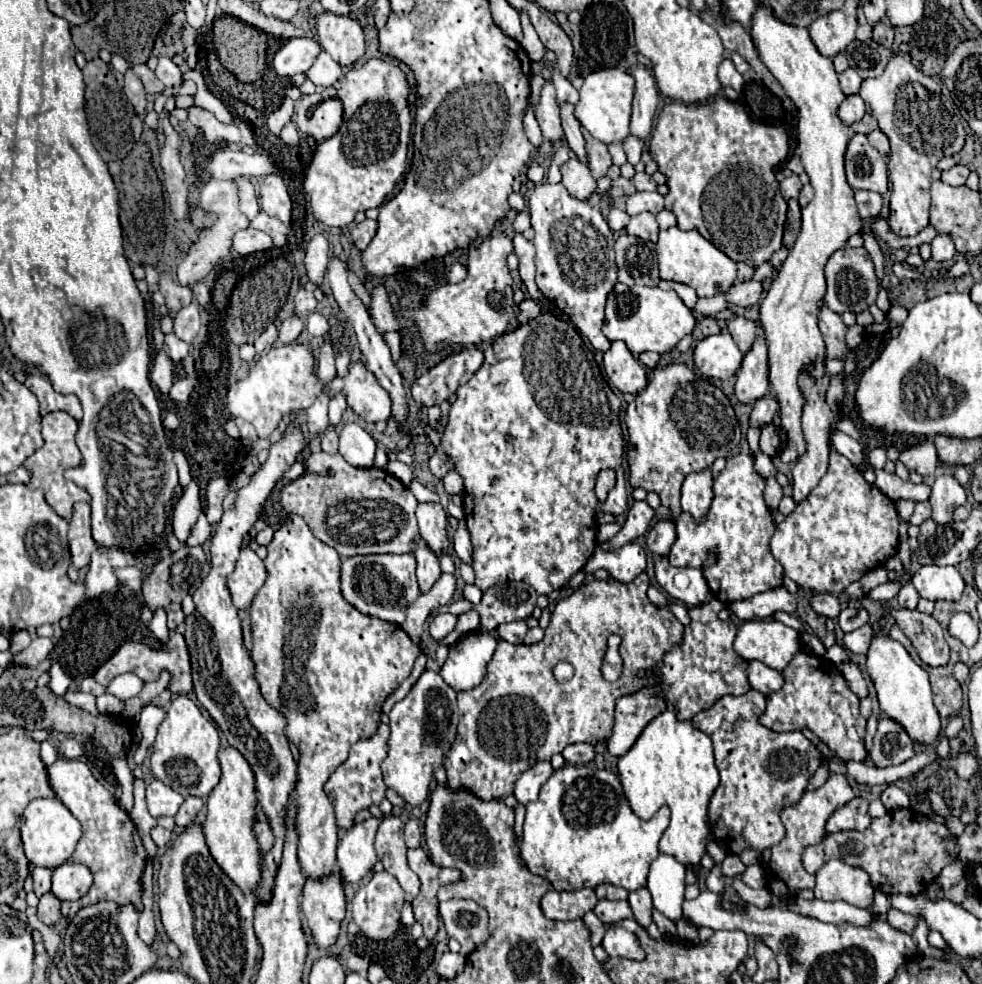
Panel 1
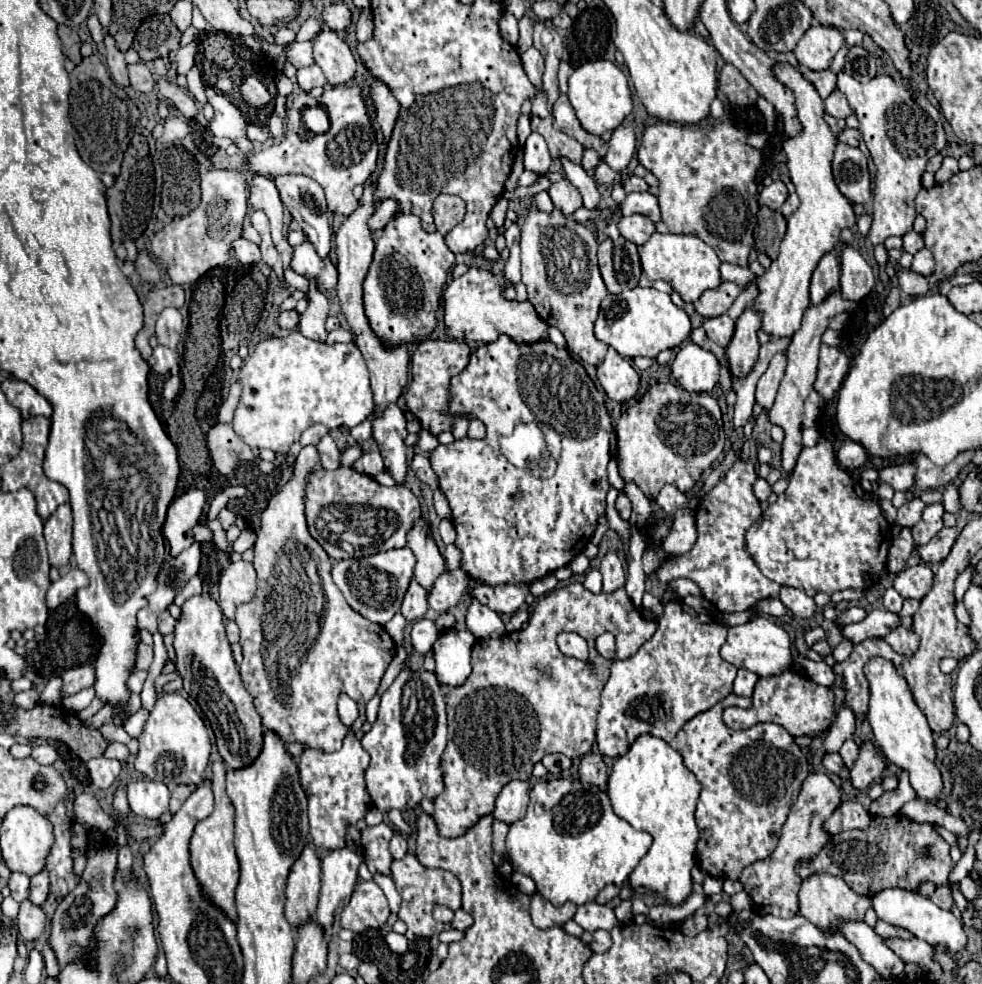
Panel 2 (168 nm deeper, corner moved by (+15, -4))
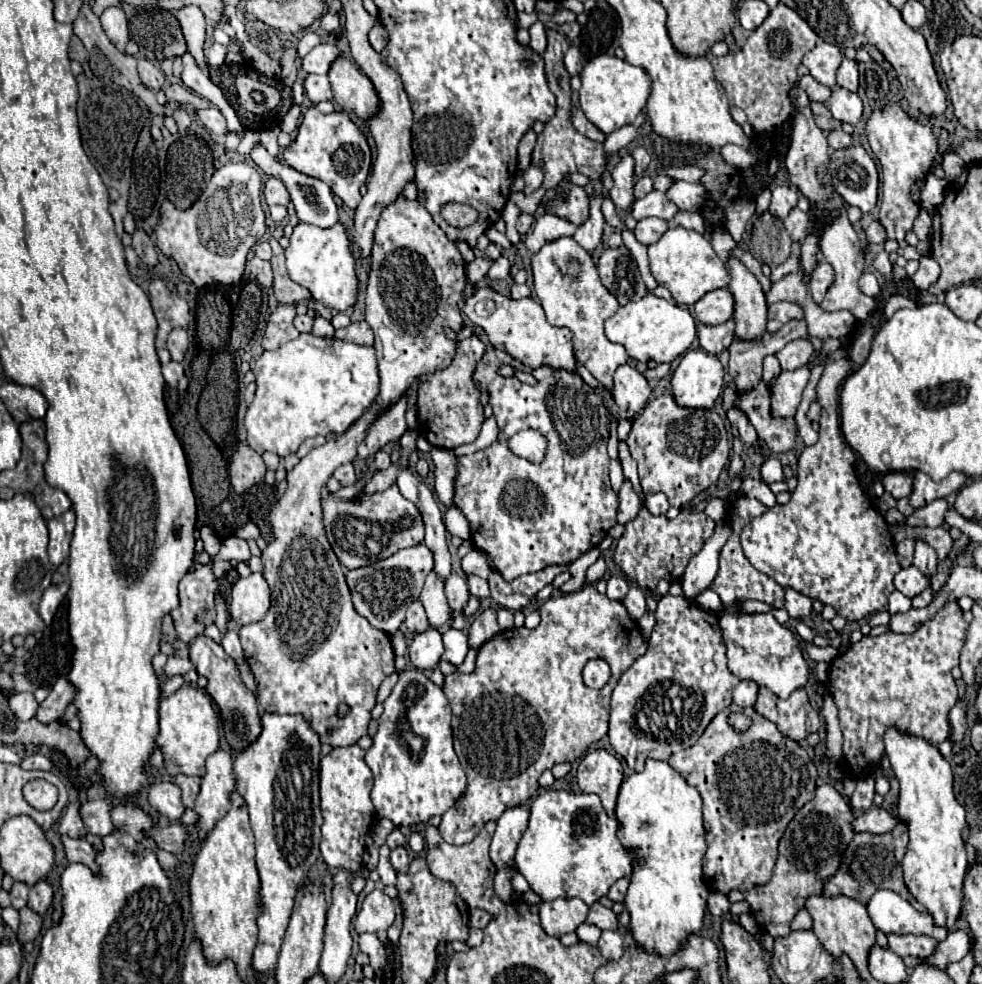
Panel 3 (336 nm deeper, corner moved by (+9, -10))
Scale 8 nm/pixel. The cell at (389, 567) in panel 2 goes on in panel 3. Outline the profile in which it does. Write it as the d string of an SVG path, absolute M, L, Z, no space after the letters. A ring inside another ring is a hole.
M415 545L415 547L401 549L395 555L391 555L389 559L383 559L375 565L351 569L351 571L347 571L345 577L347 577L347 585L351 589L353 605L355 605L357 613L363 615L379 631L391 635L405 621L407 605L411 605L413 601L419 599L421 587L431 569L433 569L433 551L427 545Z

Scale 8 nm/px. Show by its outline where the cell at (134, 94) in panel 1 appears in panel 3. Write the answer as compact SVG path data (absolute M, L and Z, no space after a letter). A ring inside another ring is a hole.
M109 7L101 15L101 25L109 41L119 49L125 51L125 45L129 43L129 33L127 33L127 15L121 7Z

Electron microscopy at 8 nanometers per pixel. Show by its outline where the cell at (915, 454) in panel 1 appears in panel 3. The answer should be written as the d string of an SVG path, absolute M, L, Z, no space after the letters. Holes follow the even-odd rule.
M885 473L883 475L883 487L887 493L891 493L895 499L909 497L913 485L911 473Z

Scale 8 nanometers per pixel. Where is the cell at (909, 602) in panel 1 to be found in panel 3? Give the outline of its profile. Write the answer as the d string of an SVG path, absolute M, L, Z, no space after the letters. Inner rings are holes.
M893 591L893 593L889 595L887 611L889 611L891 615L895 615L895 613L905 613L905 611L909 611L909 609L911 609L911 599L909 599L909 597L905 597L905 595L899 593L899 591Z

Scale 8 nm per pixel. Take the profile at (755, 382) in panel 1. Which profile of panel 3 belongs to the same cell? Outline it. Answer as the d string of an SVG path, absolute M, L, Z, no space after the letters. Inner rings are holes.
M729 255L727 267L731 273L729 289L735 299L735 335L759 337L759 333L765 333L767 325L767 301L761 291L761 285L737 257Z

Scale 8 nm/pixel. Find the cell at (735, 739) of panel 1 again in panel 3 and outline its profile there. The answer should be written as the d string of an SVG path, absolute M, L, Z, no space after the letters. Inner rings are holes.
M735 703L723 713L715 715L715 721L705 729L703 737L691 747L669 757L669 765L701 793L703 799L703 827L707 833L707 853L703 857L703 879L713 891L729 895L729 891L749 891L757 885L765 885L771 879L771 871L777 859L777 843L783 837L789 821L795 813L813 799L817 769L805 749L785 737L771 721L755 713L753 707L741 709ZM731 713L745 713L753 719L753 725L745 731L735 731L729 725Z

